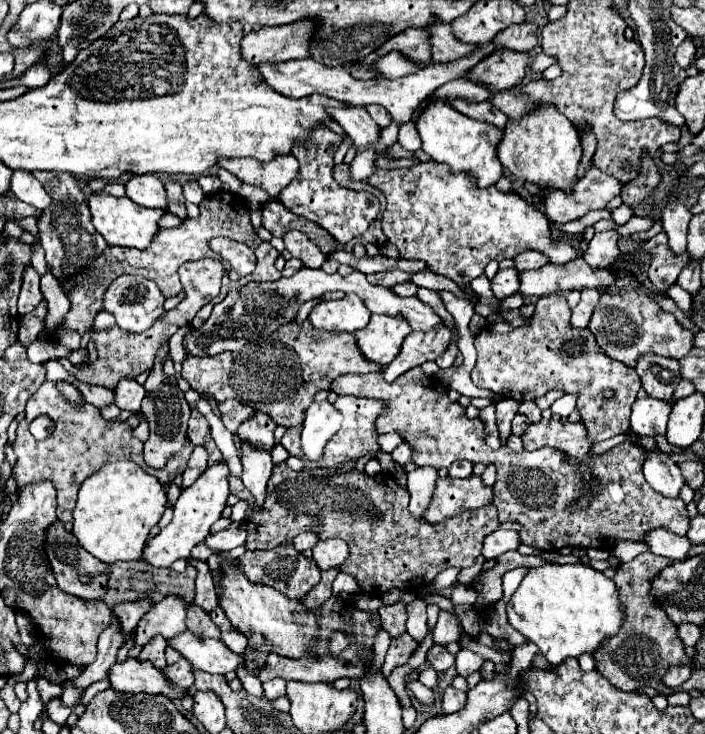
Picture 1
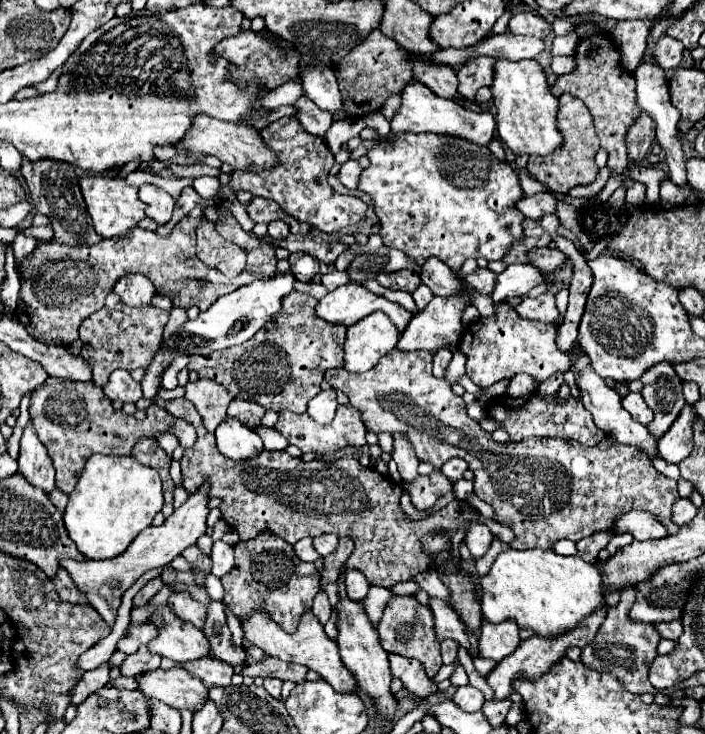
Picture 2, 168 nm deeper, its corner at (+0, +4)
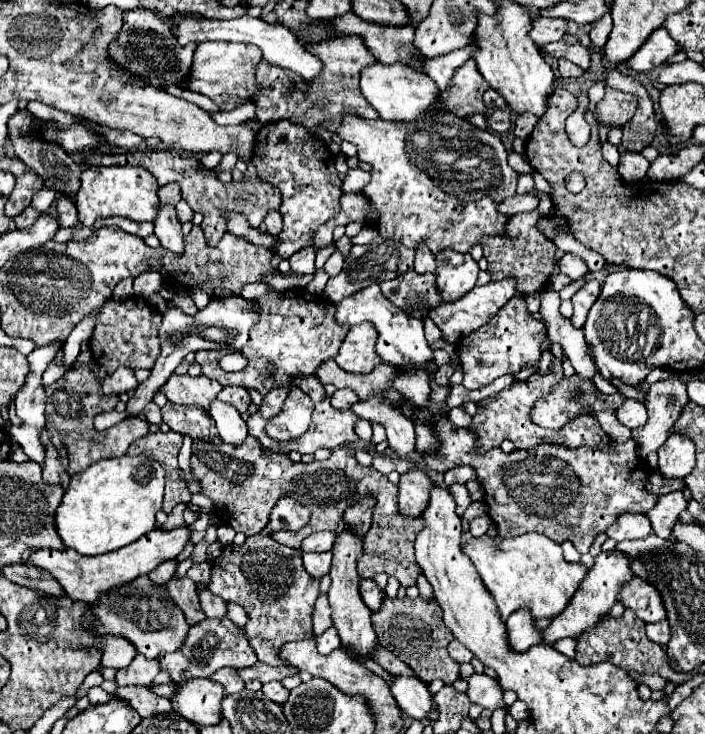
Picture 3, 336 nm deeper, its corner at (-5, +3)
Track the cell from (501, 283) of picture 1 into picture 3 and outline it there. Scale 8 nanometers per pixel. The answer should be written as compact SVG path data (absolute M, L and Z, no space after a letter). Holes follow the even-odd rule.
M450 248L436 254L438 290L446 302L454 302L468 294L478 278L478 264L470 254L450 252Z

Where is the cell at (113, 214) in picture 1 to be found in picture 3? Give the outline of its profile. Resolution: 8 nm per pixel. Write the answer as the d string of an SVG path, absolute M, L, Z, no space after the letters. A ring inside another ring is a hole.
M90 166L80 176L80 188L74 196L78 220L92 226L96 218L126 216L130 220L154 222L158 216L158 184L156 178L138 166Z

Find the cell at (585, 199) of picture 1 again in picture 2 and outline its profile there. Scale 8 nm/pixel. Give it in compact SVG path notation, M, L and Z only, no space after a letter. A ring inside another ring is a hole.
M549 191L537 193L533 197L523 197L521 203L517 203L517 209L529 219L541 219L545 213L555 213L557 197Z

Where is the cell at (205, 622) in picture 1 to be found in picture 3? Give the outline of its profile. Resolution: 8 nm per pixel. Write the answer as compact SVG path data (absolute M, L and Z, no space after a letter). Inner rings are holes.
M172 576L172 580L166 584L166 588L168 588L172 600L182 608L190 626L194 626L206 618L200 608L200 602L198 602L196 584L188 576L184 576L184 578Z

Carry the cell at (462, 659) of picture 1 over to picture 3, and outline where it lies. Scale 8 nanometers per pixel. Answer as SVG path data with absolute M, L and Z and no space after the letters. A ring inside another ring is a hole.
M516 610L508 620L508 640L516 652L526 652L528 648L542 642L542 630L534 626L534 616L526 610Z

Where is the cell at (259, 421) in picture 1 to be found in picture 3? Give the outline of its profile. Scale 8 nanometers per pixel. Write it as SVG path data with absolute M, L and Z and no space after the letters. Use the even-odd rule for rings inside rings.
M226 386L226 388L222 388L222 392L218 394L218 400L226 402L226 404L232 404L240 414L246 412L246 408L250 404L248 390L242 388L242 386Z

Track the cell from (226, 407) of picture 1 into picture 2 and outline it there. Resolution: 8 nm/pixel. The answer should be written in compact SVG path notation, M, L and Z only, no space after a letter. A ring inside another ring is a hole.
M199 379L197 383L187 383L185 397L193 401L197 411L203 417L203 425L209 431L215 431L225 419L227 419L227 407L233 401L233 397L221 387L219 383L213 383L209 379Z

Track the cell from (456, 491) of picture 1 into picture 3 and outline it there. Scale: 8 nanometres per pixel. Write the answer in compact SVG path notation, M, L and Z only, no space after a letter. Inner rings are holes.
M408 470L398 482L398 510L404 516L420 516L430 498L432 480L422 470Z

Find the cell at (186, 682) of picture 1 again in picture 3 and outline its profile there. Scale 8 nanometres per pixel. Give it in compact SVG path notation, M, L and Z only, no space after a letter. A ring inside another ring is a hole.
M220 668L212 676L212 680L218 682L218 684L222 684L224 690L226 690L226 694L236 694L236 692L240 692L244 688L244 682L240 680L240 676L238 676L238 672L234 668Z

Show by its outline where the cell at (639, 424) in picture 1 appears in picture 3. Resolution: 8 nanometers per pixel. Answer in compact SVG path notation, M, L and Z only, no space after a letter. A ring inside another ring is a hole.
M626 400L614 414L618 422L626 424L628 428L640 428L642 424L646 424L646 418L648 418L644 404L640 404L638 400Z

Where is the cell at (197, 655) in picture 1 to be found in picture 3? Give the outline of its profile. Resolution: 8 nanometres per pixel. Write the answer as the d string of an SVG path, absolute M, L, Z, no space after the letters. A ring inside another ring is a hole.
M140 576L124 586L108 590L98 600L90 602L86 616L82 616L82 624L98 636L114 634L130 640L138 654L146 658L158 658L160 654L178 650L190 628L182 610L170 598L166 586L154 584L148 576Z

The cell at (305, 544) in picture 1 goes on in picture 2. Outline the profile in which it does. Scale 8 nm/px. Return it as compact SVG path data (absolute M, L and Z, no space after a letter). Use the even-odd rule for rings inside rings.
M309 537L297 541L293 547L295 547L295 555L297 555L301 561L309 561L309 563L313 563L313 561L319 557L317 551L313 549L313 543L311 543Z

